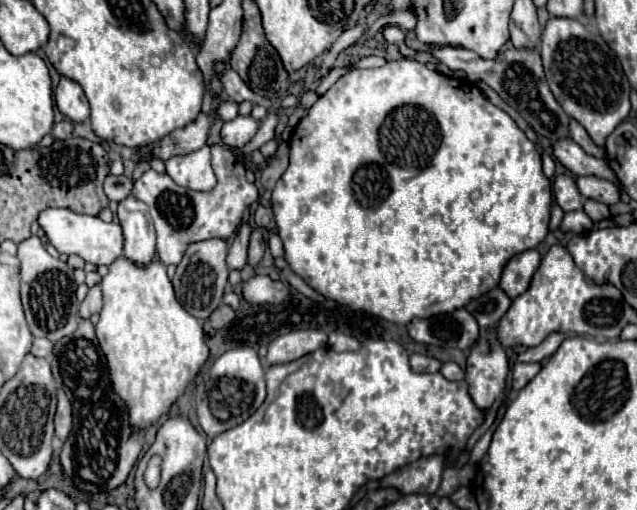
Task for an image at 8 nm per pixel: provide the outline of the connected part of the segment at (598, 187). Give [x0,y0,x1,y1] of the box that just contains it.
[576,177,620,207]

